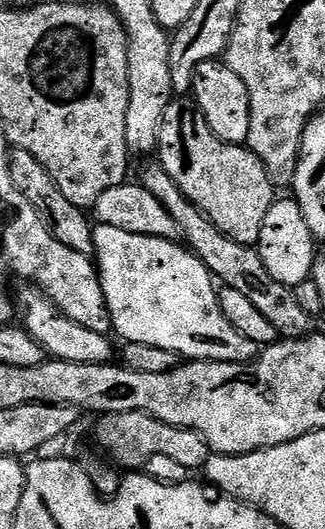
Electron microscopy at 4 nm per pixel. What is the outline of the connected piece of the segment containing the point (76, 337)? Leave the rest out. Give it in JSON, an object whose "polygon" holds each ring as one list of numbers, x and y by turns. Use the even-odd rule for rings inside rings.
{"polygon":[[27,284,22,288,24,290,20,292,19,298,17,294,17,310,18,313,19,310,23,313,22,325,31,337,39,341,41,348,52,359,86,366,102,366,112,361,110,342,112,339,108,335,89,332,89,328,69,320,69,316,62,314,38,286]]}

